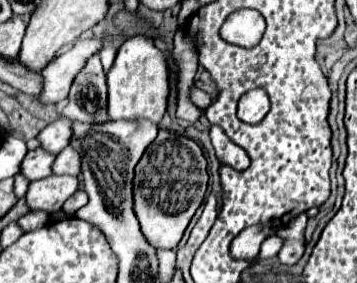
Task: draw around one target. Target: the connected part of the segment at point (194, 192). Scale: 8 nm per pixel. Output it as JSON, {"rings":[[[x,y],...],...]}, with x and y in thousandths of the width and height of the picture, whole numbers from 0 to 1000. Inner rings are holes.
{"rings":[[[445,456],[445,477],[406,527],[395,569],[384,576],[378,633],[373,633],[373,746],[389,774],[395,816],[401,816],[406,845],[423,859],[423,873],[434,873],[445,887],[445,880],[490,880],[501,866],[535,767],[569,717],[574,675],[580,675],[580,569],[563,541],[563,519],[518,477],[496,484],[490,470]]]}

